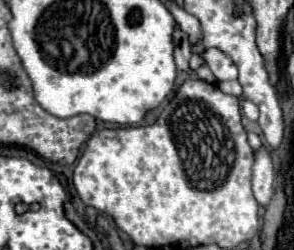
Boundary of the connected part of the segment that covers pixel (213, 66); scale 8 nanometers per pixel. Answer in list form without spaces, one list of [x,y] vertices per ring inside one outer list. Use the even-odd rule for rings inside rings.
[[[211,47],[211,49],[205,49],[201,53],[201,57],[205,59],[207,67],[213,71],[213,75],[217,77],[217,81],[237,79],[237,65],[223,51]]]

